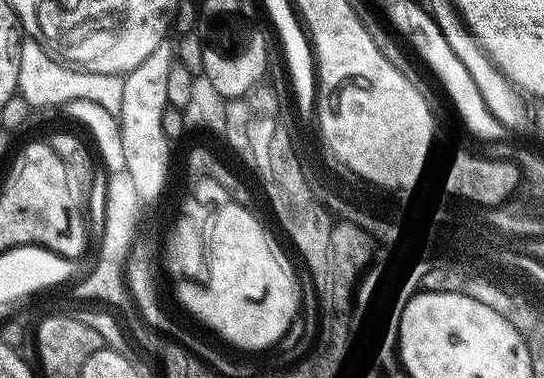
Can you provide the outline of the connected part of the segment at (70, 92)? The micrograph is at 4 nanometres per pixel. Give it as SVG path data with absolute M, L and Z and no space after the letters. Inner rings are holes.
M34 39L24 40L17 93L26 98L36 110L43 109L46 105L63 107L71 100L85 99L99 103L106 111L117 115L121 111L122 90L123 77L120 74L90 73L87 69L72 67L52 56L40 42Z

